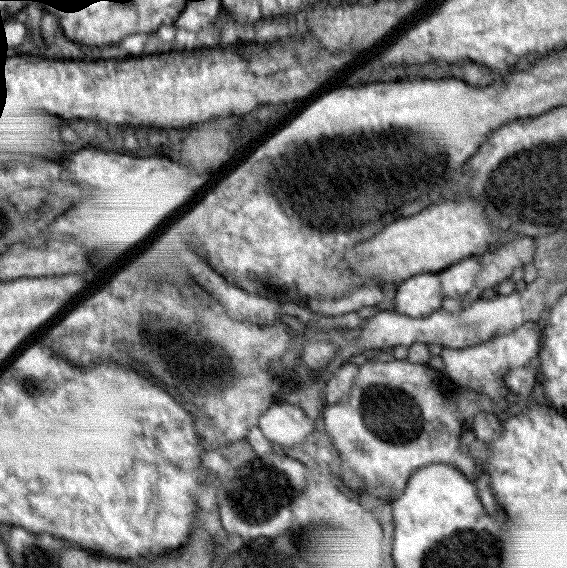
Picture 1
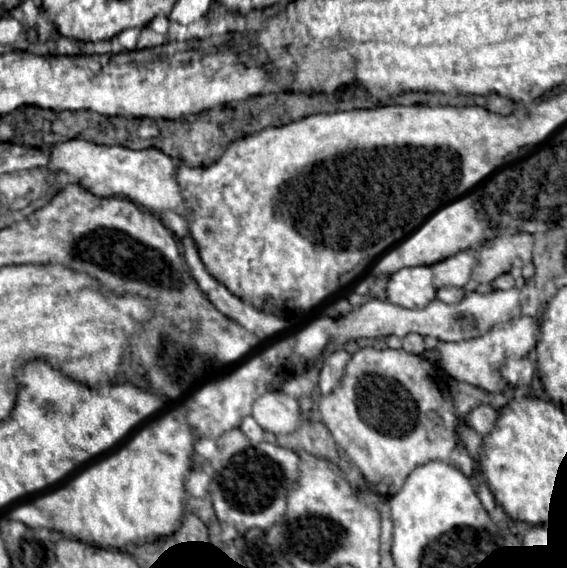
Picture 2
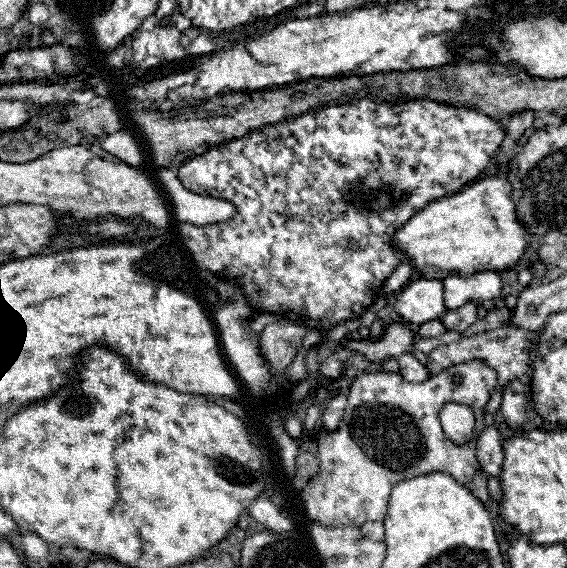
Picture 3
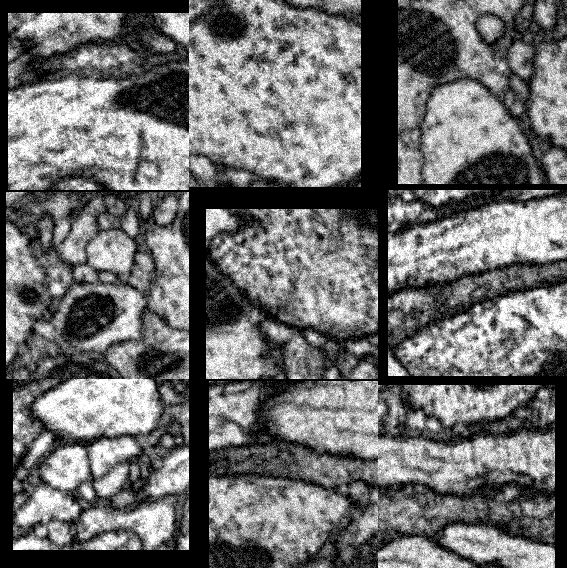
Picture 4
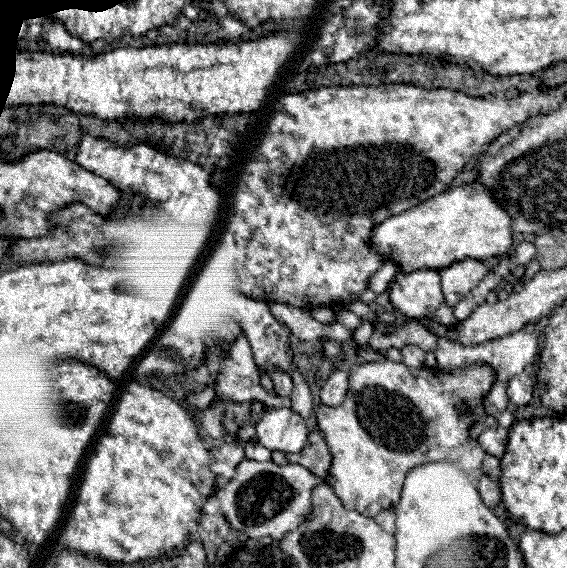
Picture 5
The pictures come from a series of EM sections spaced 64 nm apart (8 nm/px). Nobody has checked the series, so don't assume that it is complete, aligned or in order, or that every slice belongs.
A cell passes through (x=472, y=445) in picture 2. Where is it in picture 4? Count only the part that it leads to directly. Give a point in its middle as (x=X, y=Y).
(x=521, y=87)

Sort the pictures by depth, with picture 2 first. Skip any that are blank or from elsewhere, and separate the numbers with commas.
2, 1, 5, 4, 3

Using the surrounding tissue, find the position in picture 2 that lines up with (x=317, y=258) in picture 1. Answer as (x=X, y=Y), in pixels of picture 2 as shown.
(x=331, y=278)

